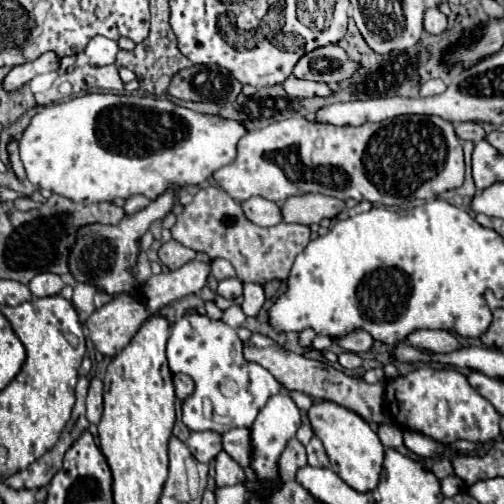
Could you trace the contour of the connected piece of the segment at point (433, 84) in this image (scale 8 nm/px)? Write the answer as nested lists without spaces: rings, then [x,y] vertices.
[[[430,79],[430,81],[426,81],[426,83],[422,85],[420,95],[422,95],[422,97],[430,97],[430,95],[444,93],[444,89],[446,89],[446,83],[444,83],[442,79]]]

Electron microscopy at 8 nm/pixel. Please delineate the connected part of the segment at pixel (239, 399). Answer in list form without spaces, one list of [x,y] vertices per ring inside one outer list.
[[[186,315],[172,325],[166,343],[166,357],[173,374],[184,373],[194,379],[194,393],[182,401],[182,421],[190,431],[218,431],[250,427],[268,397],[282,391],[282,385],[262,365],[248,363],[242,355],[242,341],[236,329],[220,319],[206,315]]]

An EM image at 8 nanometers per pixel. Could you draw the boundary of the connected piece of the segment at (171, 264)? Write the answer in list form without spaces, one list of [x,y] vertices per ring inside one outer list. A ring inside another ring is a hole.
[[[172,239],[172,241],[168,241],[160,247],[158,255],[160,255],[162,265],[166,265],[168,269],[180,269],[184,263],[188,263],[196,257],[196,251],[184,247],[184,245],[180,245],[178,241]]]

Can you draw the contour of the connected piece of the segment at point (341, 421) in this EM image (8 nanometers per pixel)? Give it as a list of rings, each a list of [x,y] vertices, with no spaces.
[[[314,401],[312,407],[308,409],[308,421],[316,433],[316,437],[324,443],[324,449],[330,457],[332,471],[338,473],[352,489],[364,493],[372,491],[378,485],[380,471],[382,471],[382,461],[384,461],[384,447],[372,431],[372,427],[354,411],[332,403],[332,401]]]

